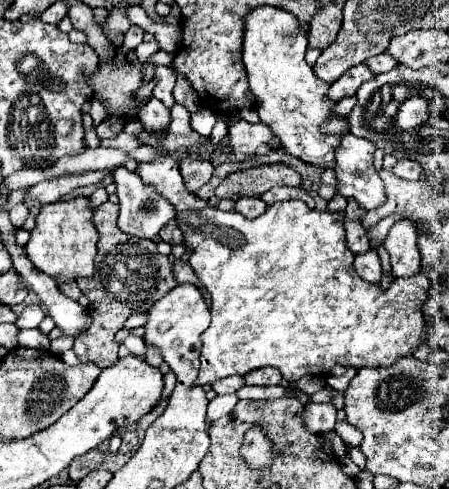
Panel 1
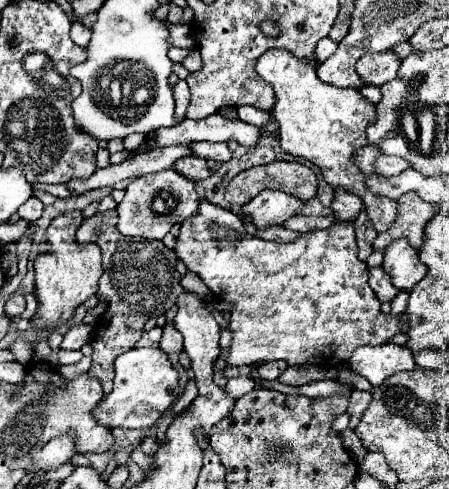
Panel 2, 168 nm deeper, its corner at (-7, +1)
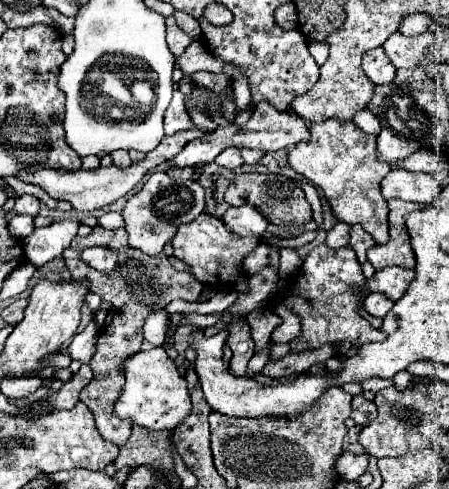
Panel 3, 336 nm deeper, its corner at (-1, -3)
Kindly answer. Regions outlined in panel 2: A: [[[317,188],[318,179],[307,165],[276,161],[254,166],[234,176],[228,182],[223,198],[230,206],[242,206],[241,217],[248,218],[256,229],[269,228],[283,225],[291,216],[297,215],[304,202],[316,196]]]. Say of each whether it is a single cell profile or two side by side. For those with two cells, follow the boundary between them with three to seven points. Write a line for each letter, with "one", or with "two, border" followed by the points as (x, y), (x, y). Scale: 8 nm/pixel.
A: two, border (303, 202), (279, 189), (267, 188), (260, 191), (242, 206)

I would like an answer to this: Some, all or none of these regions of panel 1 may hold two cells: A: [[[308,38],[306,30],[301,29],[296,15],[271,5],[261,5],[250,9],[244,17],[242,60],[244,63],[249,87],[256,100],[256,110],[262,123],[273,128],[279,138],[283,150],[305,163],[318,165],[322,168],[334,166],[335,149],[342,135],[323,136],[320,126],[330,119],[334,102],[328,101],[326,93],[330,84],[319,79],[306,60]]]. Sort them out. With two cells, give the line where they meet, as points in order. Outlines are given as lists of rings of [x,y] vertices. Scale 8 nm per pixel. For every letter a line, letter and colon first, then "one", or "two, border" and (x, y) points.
A: one

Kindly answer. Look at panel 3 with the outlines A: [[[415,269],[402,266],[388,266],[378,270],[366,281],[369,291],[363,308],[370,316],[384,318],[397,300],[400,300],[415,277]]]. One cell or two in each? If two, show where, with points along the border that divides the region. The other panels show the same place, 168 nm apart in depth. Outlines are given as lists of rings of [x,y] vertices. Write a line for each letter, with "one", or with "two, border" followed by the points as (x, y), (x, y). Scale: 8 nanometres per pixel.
A: two, border (369, 292), (380, 291), (395, 302)

